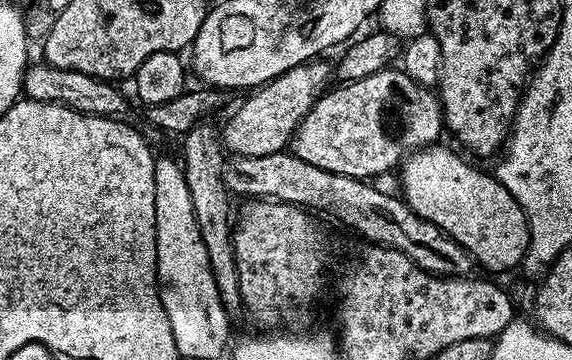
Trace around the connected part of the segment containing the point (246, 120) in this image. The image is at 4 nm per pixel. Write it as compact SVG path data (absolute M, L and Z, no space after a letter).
M319 58L309 60L254 89L253 94L248 95L251 97L240 106L239 112L232 114L227 125L222 125L221 143L224 149L231 156L260 156L284 151L305 114L309 114L316 100L328 91L327 79L332 79L333 68L330 63L323 62Z

